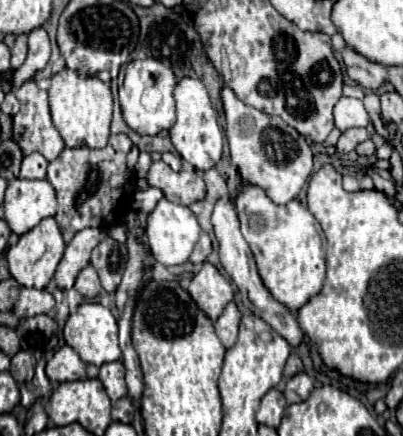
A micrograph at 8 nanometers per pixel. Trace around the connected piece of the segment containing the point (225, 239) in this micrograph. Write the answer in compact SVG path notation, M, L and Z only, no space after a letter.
M220 199L214 207L214 213L212 213L212 225L214 225L214 233L216 233L216 239L220 243L220 263L224 267L224 271L232 277L232 281L236 283L240 295L242 295L242 303L254 313L258 315L260 319L264 319L278 335L282 335L290 347L300 347L304 343L304 333L296 321L296 315L286 307L282 305L280 301L276 301L272 297L272 293L266 289L266 285L262 283L260 275L258 275L258 269L256 269L256 263L254 263L254 255L248 247L248 243L244 241L242 233L240 233L240 223L238 223L238 217L236 217L236 211L232 207L232 201L230 199Z

